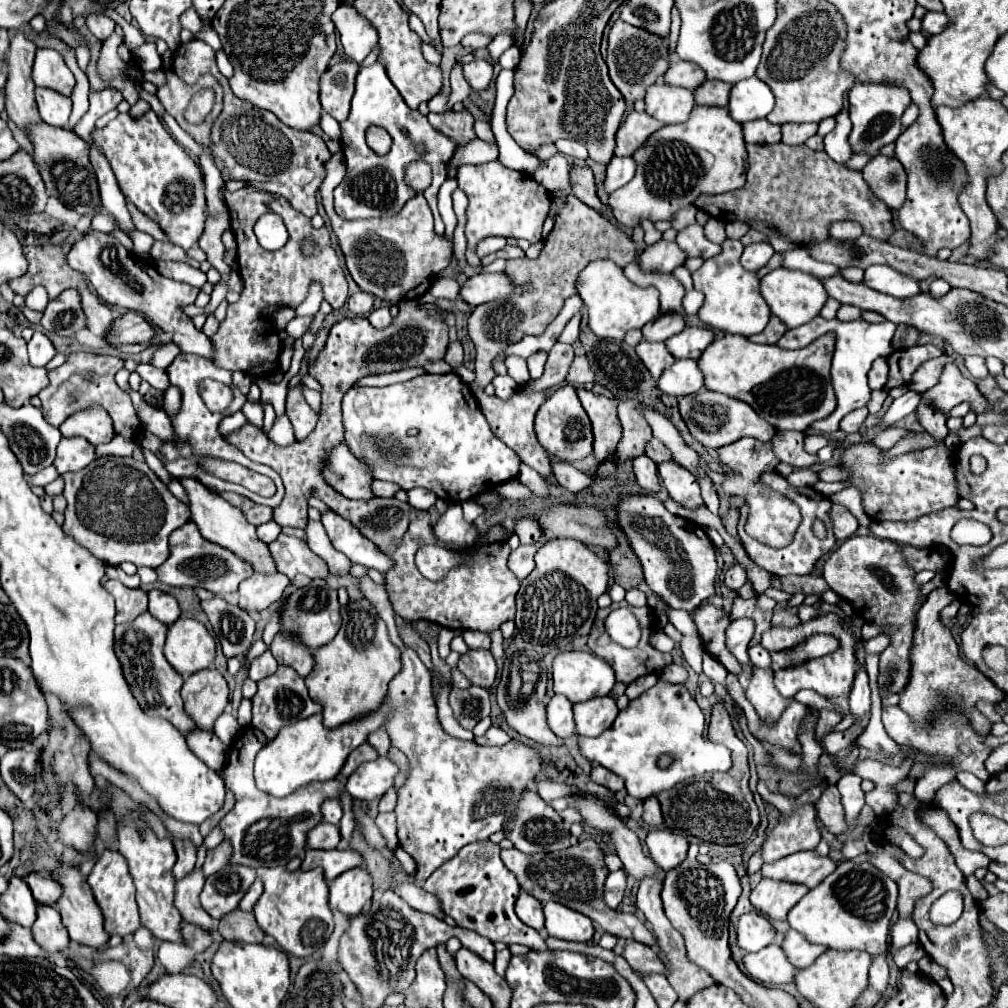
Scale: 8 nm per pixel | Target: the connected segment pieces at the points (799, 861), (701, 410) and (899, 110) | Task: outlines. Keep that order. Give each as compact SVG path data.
M796 852L786 858L780 858L778 862L772 862L770 866L762 866L762 876L774 878L774 880L788 880L796 884L806 884L808 888L814 888L820 884L826 876L830 876L836 870L836 862L830 856L818 856L812 852Z
M702 388L690 396L682 396L678 398L680 402L680 414L682 414L682 420L686 422L686 426L690 428L690 434L700 442L704 444L706 448L720 448L720 446L726 446L726 444L732 444L744 436L752 436L760 442L766 442L766 440L772 440L776 436L776 428L770 426L766 420L762 420L752 406L748 406L746 402L742 400L736 400L736 398L730 398L726 394L720 394L720 392L712 392L708 388Z
M856 82L854 88L848 92L848 100L850 120L854 124L850 132L850 144L854 152L866 152L870 156L876 156L882 146L896 142L896 138L902 134L900 118L910 104L910 92L904 86L888 82Z

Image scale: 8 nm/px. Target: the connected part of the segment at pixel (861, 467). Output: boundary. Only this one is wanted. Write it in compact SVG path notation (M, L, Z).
M938 442L936 448L924 448L922 452L902 454L894 460L886 460L884 452L874 444L850 446L842 458L844 466L852 468L850 486L858 486L864 498L864 510L872 520L916 520L926 514L940 512L956 506L956 478L954 478L954 454Z

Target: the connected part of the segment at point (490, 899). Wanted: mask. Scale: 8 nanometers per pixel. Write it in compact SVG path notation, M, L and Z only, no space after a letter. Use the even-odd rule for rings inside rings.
M484 840L464 846L452 860L442 864L422 884L422 888L440 900L444 914L454 918L456 926L474 930L492 942L504 942L508 946L524 944L532 950L546 950L544 938L536 930L530 930L528 926L522 926L522 922L518 922L514 902L518 898L520 886L514 874L500 862L498 844Z

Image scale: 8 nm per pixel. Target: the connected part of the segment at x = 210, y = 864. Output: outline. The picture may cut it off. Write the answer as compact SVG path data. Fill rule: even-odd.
M222 842L216 850L210 850L206 854L206 862L204 862L204 876L212 876L216 874L220 868L224 868L228 864L228 858L230 858L230 844L228 842Z

